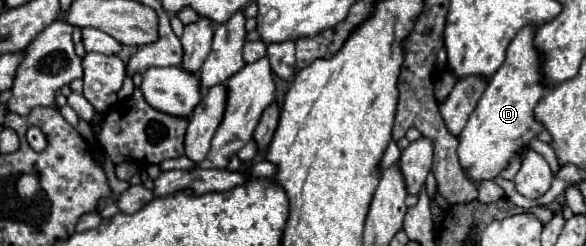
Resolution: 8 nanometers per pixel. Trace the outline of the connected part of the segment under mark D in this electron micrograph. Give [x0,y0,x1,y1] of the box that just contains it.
[457,27,547,187]

